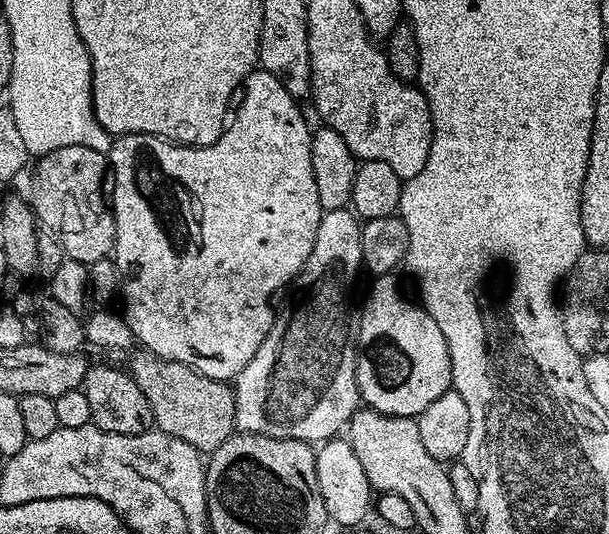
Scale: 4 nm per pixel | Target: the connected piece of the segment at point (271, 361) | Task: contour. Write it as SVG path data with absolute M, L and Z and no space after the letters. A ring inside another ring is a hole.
M349 207L340 210L328 210L322 213L320 226L316 226L316 242L312 242L312 254L308 254L308 262L303 266L301 272L296 277L298 284L298 305L294 308L294 313L290 316L290 321L286 324L286 329L282 332L282 337L278 340L278 357L259 354L244 366L244 370L236 377L236 383L233 385L234 401L236 402L236 418L234 427L238 432L251 432L261 436L271 436L272 438L288 438L289 440L305 440L307 442L325 442L335 439L338 432L349 425L355 412L360 408L360 393L358 391L358 361L355 359L356 348L353 343L346 344L346 335L351 335L352 324L350 320L350 291L354 288L354 283L358 280L358 272L363 271L362 266L362 224L359 217L355 215Z

